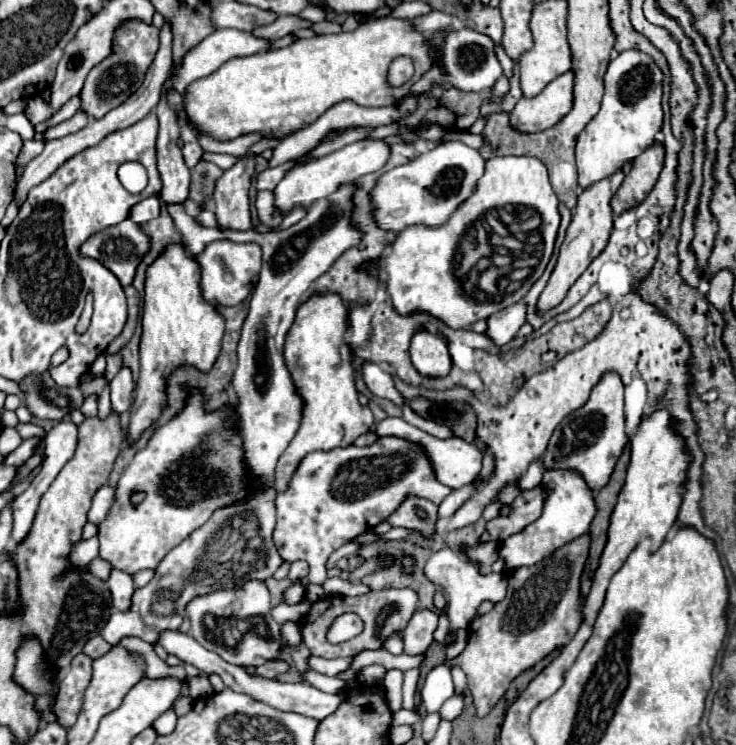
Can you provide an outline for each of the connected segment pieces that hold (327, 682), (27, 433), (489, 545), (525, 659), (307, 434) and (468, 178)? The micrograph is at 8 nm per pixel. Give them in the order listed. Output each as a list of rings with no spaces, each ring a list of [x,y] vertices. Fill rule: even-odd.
[[[307,670],[307,672],[303,672],[301,678],[303,678],[307,684],[311,684],[313,688],[317,688],[317,690],[321,690],[321,692],[329,692],[329,694],[333,694],[333,692],[337,694],[337,692],[343,690],[345,686],[353,686],[353,682],[347,684],[347,682],[343,682],[343,680],[337,680],[337,678],[319,674],[319,672],[315,672],[315,670]]]
[[[21,423],[17,424],[17,432],[21,434],[21,438],[33,438],[33,436],[39,436],[43,438],[46,435],[46,432],[43,428],[39,428],[32,423]]]
[[[485,542],[485,544],[475,544],[471,548],[467,548],[467,556],[471,562],[481,562],[491,566],[495,560],[499,560],[499,552],[497,552],[497,542]]]
[[[579,536],[561,546],[553,556],[533,568],[519,568],[509,574],[509,596],[497,602],[491,612],[473,618],[469,624],[469,640],[465,650],[447,660],[447,666],[459,666],[469,680],[475,714],[487,716],[505,696],[509,684],[525,670],[535,666],[555,648],[563,648],[575,636],[581,624],[579,578],[587,560],[589,536]]]
[[[337,294],[327,296],[311,296],[297,310],[295,322],[285,340],[285,364],[297,388],[297,394],[303,398],[301,410],[301,426],[279,458],[275,470],[275,488],[277,492],[285,492],[297,464],[309,454],[317,450],[333,450],[351,446],[361,434],[371,430],[373,414],[367,406],[357,402],[355,376],[351,358],[351,348],[343,342],[347,330],[347,308]]]
[[[443,142],[435,150],[429,150],[409,164],[385,172],[377,180],[375,188],[369,192],[373,218],[379,228],[395,234],[413,224],[437,228],[449,220],[449,216],[467,196],[473,194],[475,182],[483,176],[483,172],[485,162],[477,150],[465,146],[463,142]],[[455,170],[463,172],[461,182],[457,180]]]

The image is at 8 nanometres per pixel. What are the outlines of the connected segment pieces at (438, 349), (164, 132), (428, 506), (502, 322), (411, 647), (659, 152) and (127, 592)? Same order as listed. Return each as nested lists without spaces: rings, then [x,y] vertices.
[[[421,330],[411,340],[411,360],[421,376],[443,378],[451,370],[451,356],[447,342],[427,330]]]
[[[165,92],[161,102],[155,108],[159,118],[159,136],[157,136],[157,168],[163,180],[161,198],[167,204],[183,204],[189,198],[189,184],[191,174],[185,166],[181,148],[177,146],[179,140],[179,118],[177,112],[167,104]]]
[[[407,496],[401,502],[401,508],[397,508],[397,512],[393,512],[387,522],[391,526],[405,526],[425,536],[433,536],[437,522],[437,506],[425,498]]]
[[[517,302],[517,304],[511,304],[505,310],[495,312],[487,318],[485,336],[495,346],[503,346],[515,338],[515,334],[519,332],[519,328],[523,324],[525,324],[525,304]]]
[[[429,610],[415,612],[409,624],[405,626],[405,636],[403,636],[403,652],[409,656],[423,654],[429,644],[433,642],[433,630],[437,628],[437,614]]]
[[[655,142],[649,146],[637,160],[631,162],[631,170],[625,176],[621,188],[613,194],[611,210],[615,216],[623,214],[625,210],[635,208],[645,200],[645,196],[653,190],[659,172],[663,166],[663,144]]]
[[[113,570],[107,584],[109,584],[111,596],[113,596],[113,606],[121,612],[127,612],[131,608],[131,598],[135,592],[133,578],[121,570]]]

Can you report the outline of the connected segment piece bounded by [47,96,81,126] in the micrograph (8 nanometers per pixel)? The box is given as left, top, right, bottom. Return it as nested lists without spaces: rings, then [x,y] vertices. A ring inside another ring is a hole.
[[[73,96],[71,100],[67,100],[67,102],[53,114],[53,118],[47,122],[47,126],[57,126],[59,122],[69,120],[79,108],[81,108],[81,98],[79,98],[79,96]]]

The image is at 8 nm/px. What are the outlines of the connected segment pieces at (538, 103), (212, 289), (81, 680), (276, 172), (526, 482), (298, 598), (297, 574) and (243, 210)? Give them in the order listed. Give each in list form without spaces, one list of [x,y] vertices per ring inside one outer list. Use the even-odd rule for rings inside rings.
[[[573,72],[555,78],[541,94],[521,98],[509,112],[511,128],[533,134],[555,126],[573,104]]]
[[[211,242],[205,252],[197,258],[201,268],[201,296],[213,306],[237,306],[257,286],[261,270],[261,248],[257,244],[235,244],[235,242]]]
[[[77,654],[71,662],[69,672],[59,682],[59,696],[55,702],[55,714],[59,716],[59,724],[69,728],[75,724],[77,714],[83,704],[83,692],[91,680],[93,658],[87,654]]]
[[[301,156],[301,158],[295,158],[295,160],[289,160],[289,162],[281,164],[281,166],[277,166],[277,168],[265,169],[257,175],[257,190],[273,191],[275,186],[279,184],[279,180],[281,180],[281,178],[291,170],[291,168],[295,168],[295,166],[303,164],[303,162],[309,162],[309,160],[311,160],[311,156]]]
[[[537,460],[537,462],[533,462],[533,464],[529,466],[529,470],[527,470],[527,472],[521,476],[521,480],[517,482],[519,492],[525,492],[525,490],[529,490],[529,488],[539,486],[541,478],[543,478],[543,470],[541,470],[541,462]]]
[[[295,582],[295,584],[291,584],[287,590],[285,590],[285,594],[283,594],[283,602],[285,604],[299,604],[299,602],[303,602],[305,600],[305,584],[303,582]]]
[[[297,560],[291,564],[291,572],[289,572],[291,580],[303,580],[307,578],[307,574],[309,574],[309,564],[305,564],[303,560]]]
[[[241,158],[233,168],[225,170],[213,188],[217,228],[221,230],[253,230],[249,214],[249,186],[255,174],[255,158]]]

